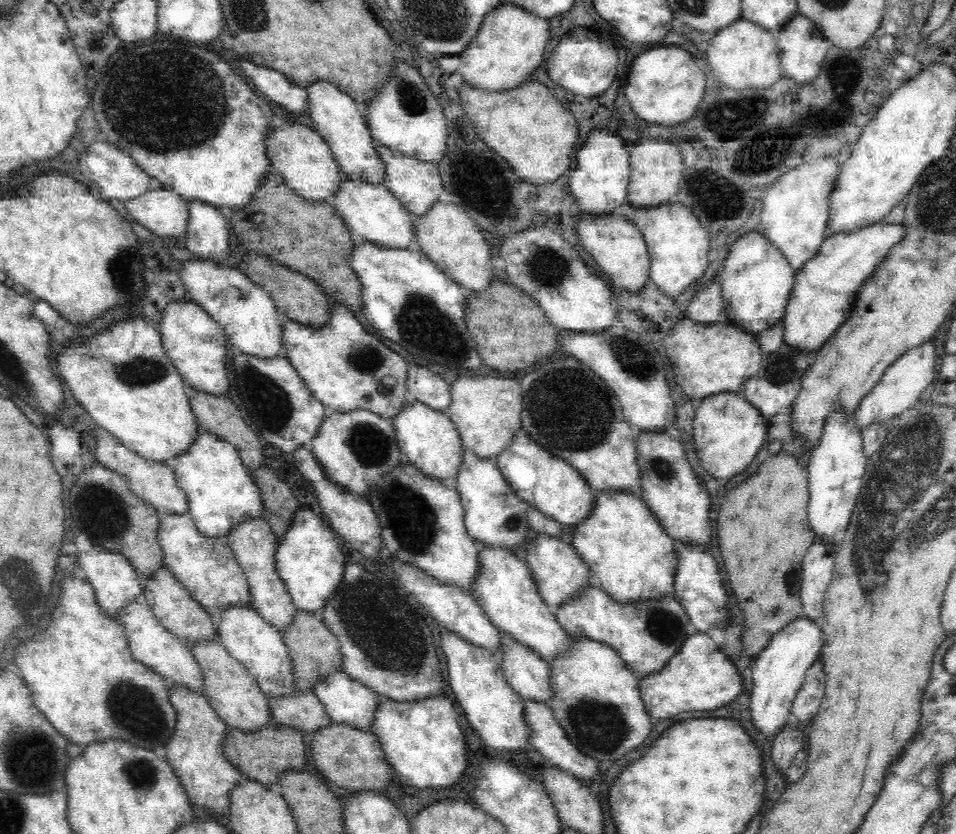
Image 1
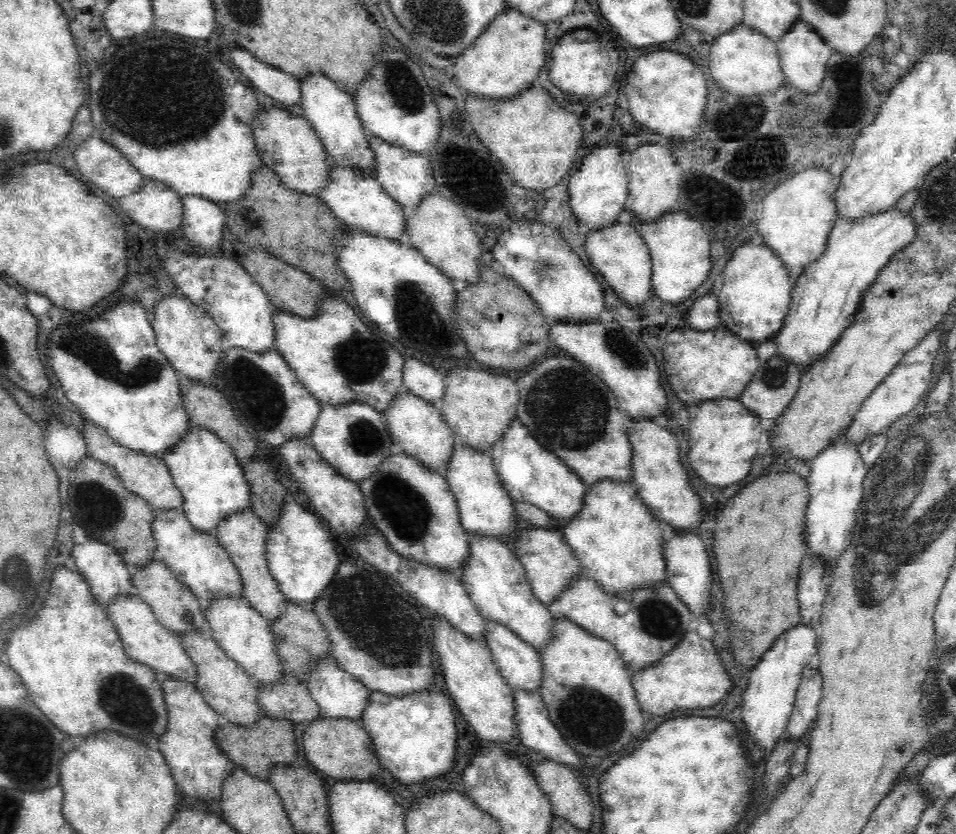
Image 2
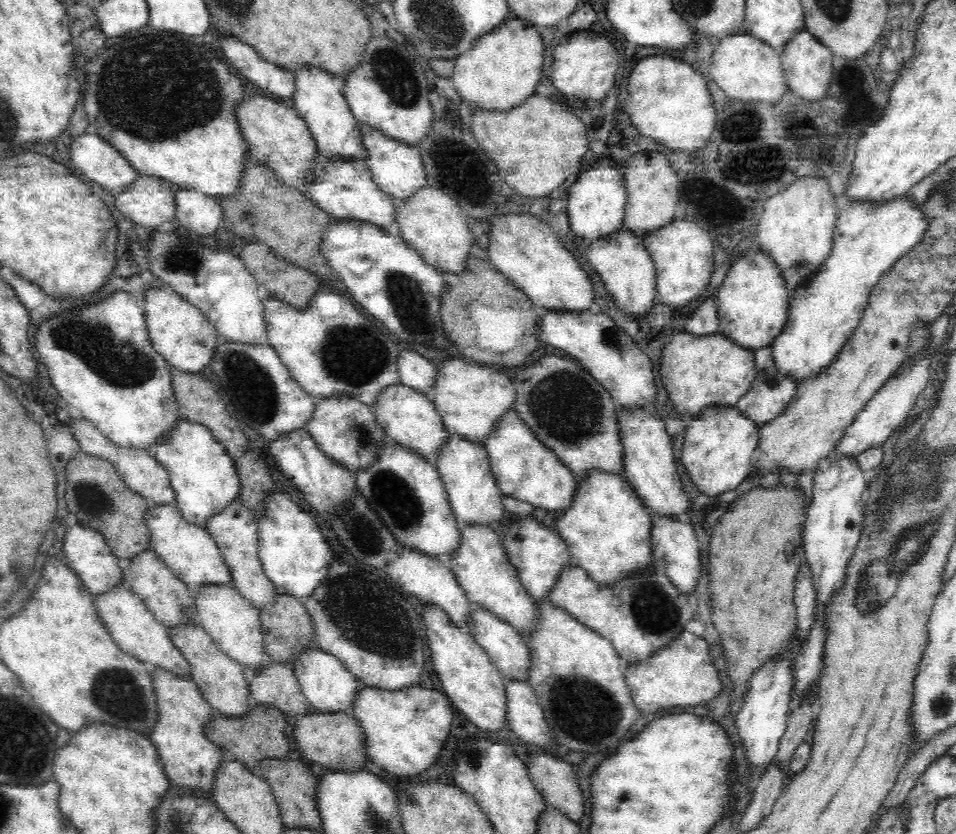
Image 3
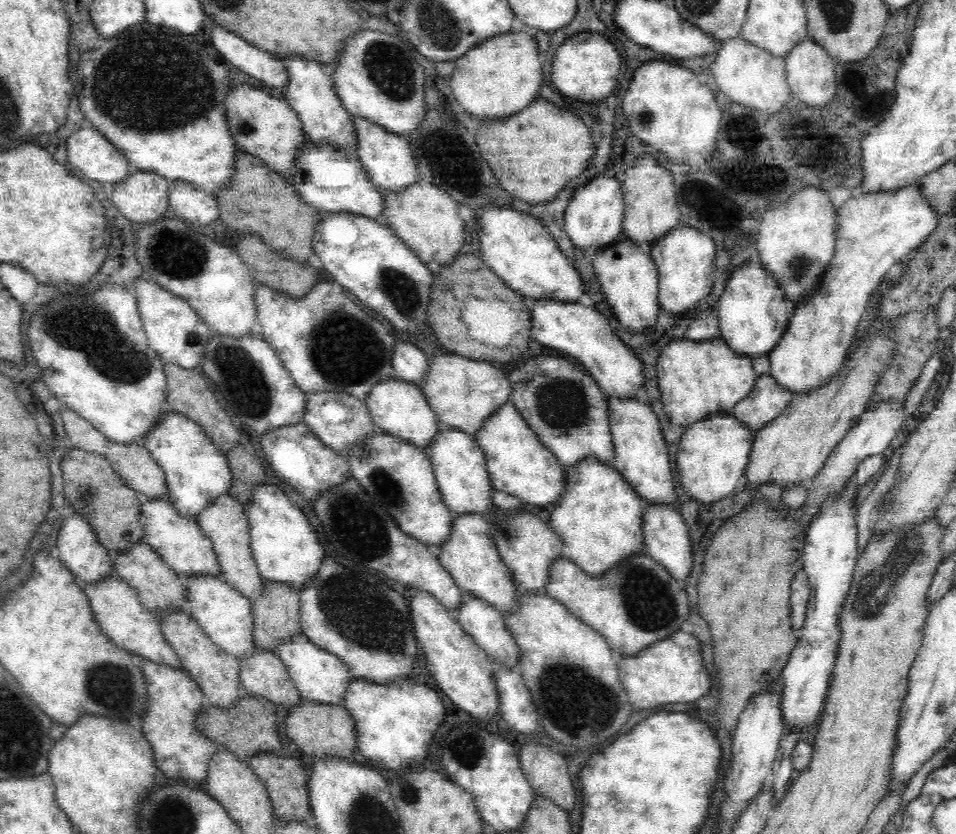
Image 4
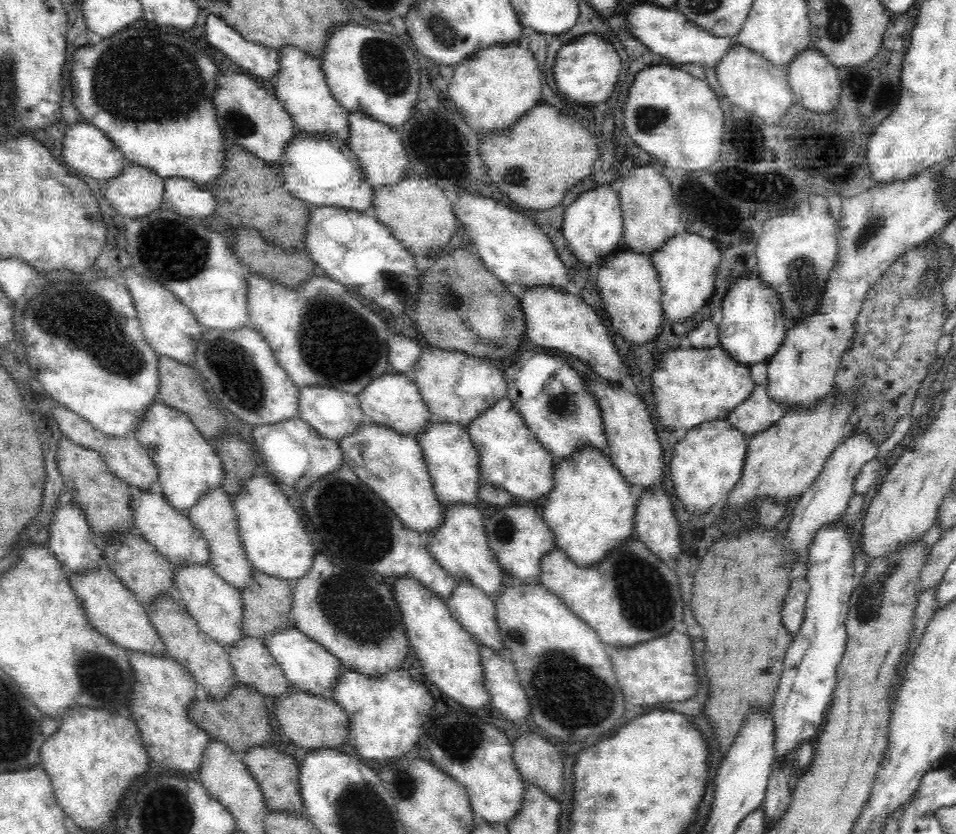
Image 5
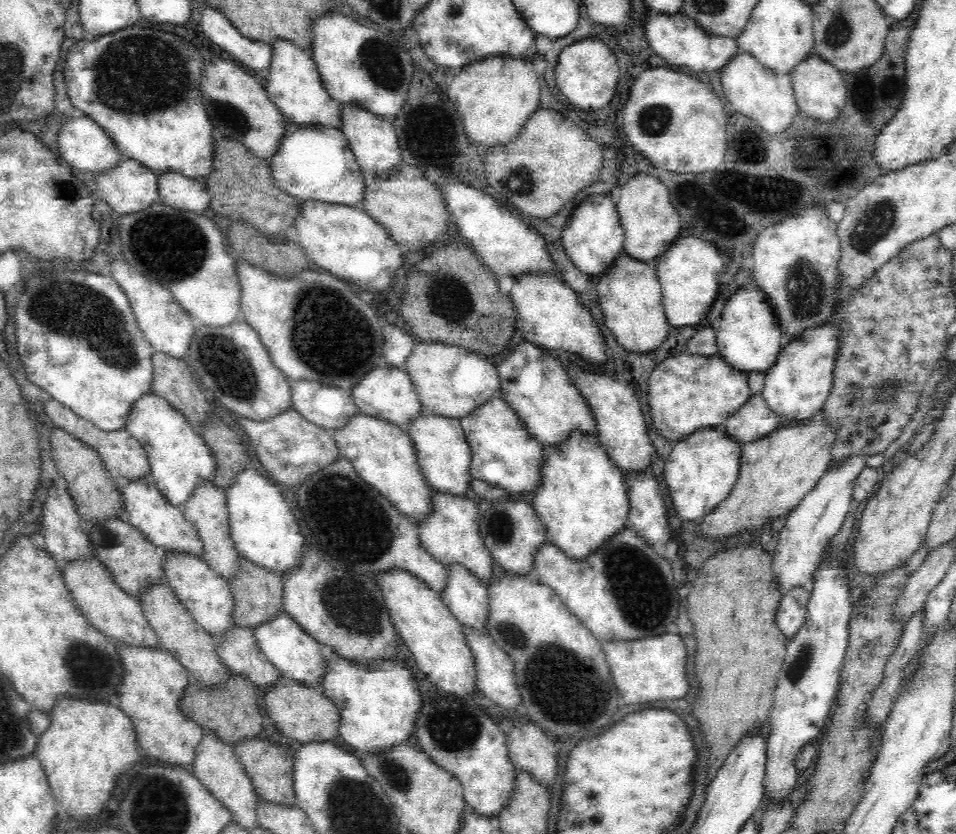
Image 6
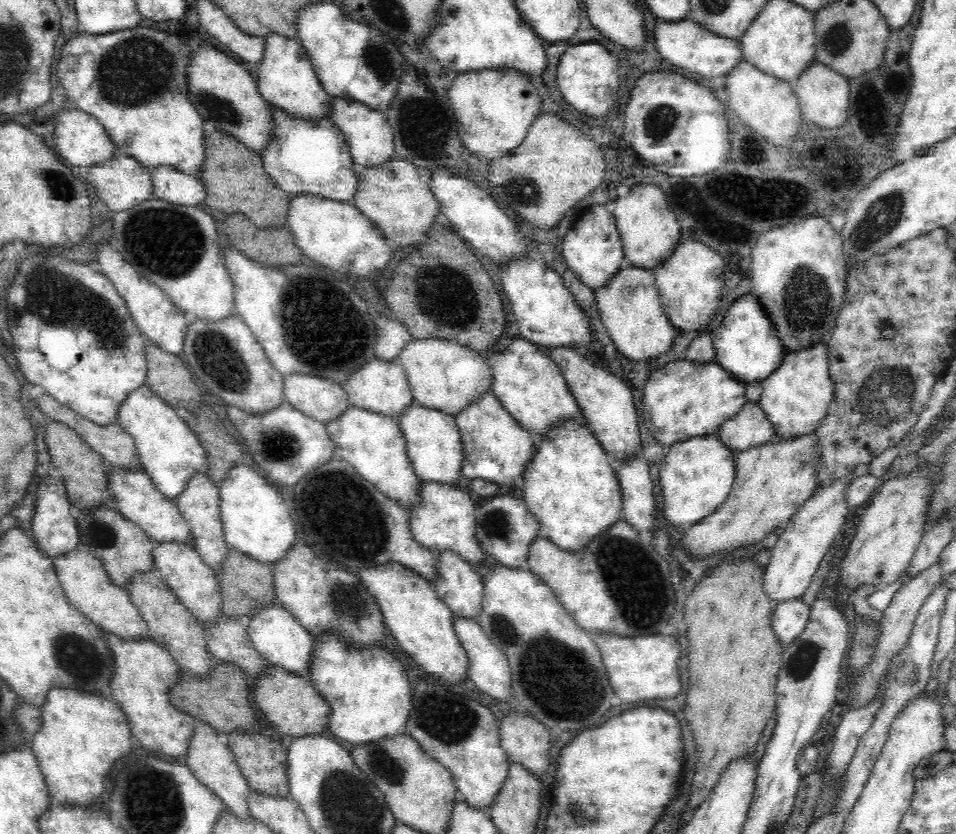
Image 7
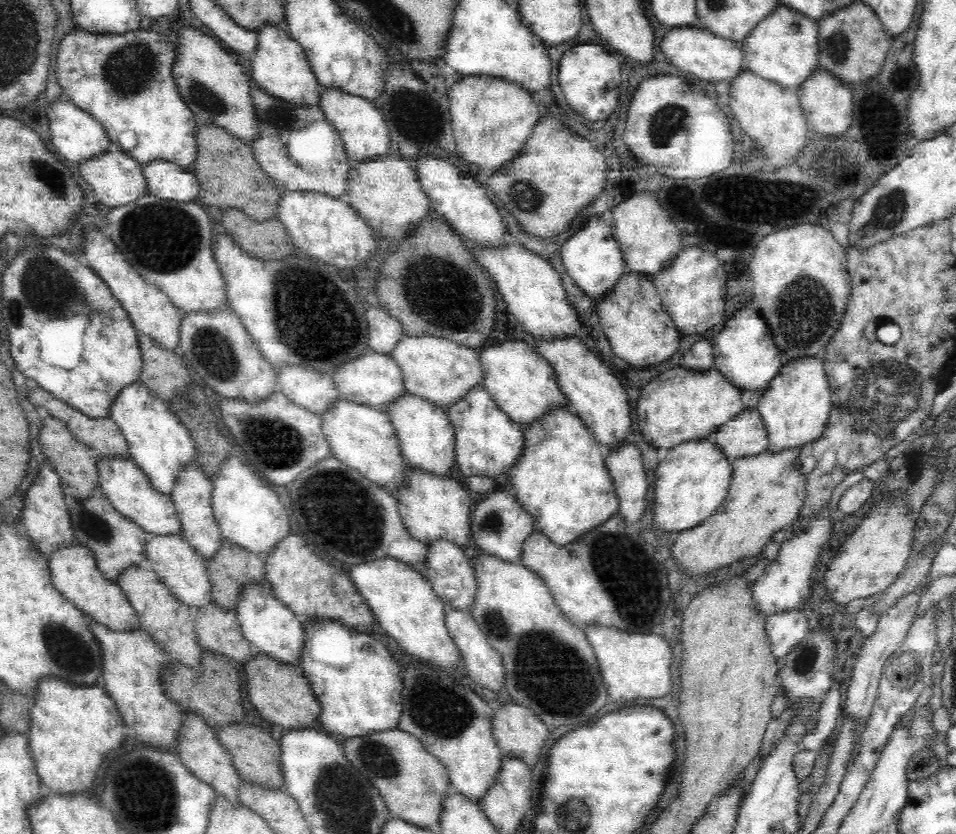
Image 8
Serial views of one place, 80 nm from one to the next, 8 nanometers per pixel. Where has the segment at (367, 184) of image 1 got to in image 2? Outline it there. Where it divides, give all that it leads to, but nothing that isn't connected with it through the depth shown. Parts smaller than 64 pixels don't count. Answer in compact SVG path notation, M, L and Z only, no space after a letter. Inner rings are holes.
M330 165L327 181L316 189L314 195L342 225L352 225L353 228L365 230L371 236L397 242L405 234L405 210L381 187L370 167L362 171L354 165Z

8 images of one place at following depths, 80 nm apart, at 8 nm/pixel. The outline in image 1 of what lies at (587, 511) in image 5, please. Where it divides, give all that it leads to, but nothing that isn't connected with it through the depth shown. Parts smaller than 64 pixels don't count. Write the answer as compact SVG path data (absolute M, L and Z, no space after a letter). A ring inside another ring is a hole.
M604 489L593 493L588 516L567 535L571 547L588 566L593 582L614 601L626 603L644 598L673 595L675 540L662 528L641 497L641 491Z

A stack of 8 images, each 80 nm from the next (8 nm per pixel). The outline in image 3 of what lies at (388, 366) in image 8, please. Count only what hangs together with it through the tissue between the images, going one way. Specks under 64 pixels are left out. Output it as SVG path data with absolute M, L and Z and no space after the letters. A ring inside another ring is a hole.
M401 382L378 391L370 407L377 425L390 441L411 448L428 460L433 461L442 443L447 439L448 433L443 428L440 415L435 411L435 404L430 396Z

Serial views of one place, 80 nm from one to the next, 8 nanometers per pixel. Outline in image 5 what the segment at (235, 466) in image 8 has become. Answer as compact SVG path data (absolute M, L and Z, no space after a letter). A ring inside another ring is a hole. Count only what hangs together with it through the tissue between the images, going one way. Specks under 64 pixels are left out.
M257 473L246 477L240 488L230 496L235 514L238 538L253 569L282 580L298 580L309 571L318 550L302 526L302 519L282 494L280 485Z

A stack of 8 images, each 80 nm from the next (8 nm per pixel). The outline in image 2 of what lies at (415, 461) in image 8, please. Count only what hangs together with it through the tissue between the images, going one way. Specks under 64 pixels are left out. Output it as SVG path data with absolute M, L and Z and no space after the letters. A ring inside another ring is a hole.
M456 440L452 445L451 455L445 462L443 475L453 494L459 522L468 534L500 537L510 536L518 530L520 524L516 521L517 516L511 507L512 500L497 479L490 451L478 451L472 445Z

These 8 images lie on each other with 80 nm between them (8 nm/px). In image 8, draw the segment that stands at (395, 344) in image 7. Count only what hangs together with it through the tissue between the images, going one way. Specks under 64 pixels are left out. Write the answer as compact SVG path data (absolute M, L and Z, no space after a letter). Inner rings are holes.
M364 306L364 320L367 326L367 346L376 352L389 354L396 341L404 336L398 319L378 306Z

